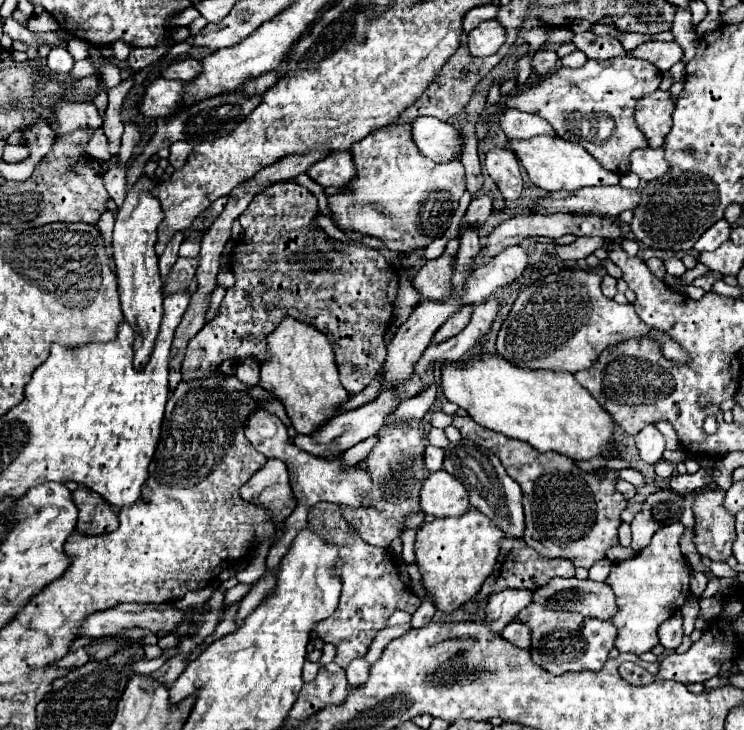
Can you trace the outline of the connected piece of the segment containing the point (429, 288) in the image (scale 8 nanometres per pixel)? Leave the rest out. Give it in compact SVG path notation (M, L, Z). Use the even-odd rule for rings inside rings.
M460 236L446 244L446 250L440 258L428 260L412 280L414 290L420 294L420 302L426 300L446 300L452 292L452 268L454 258L460 248Z

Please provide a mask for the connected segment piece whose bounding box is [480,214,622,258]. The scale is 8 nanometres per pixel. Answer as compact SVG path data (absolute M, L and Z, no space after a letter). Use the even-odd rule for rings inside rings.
M520 214L514 216L506 222L502 222L486 240L486 246L482 248L480 256L484 258L492 258L496 254L500 254L504 248L520 244L522 238L528 236L546 236L546 238L560 238L564 234L576 234L576 236L602 236L602 238L610 238L610 240L620 240L622 230L618 226L618 220L614 218L606 218L606 216L596 216L596 214L550 214L550 216L542 216L542 214Z

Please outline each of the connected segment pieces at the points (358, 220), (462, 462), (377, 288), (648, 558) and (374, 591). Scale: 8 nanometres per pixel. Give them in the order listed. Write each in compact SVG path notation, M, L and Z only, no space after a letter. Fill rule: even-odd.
M400 120L370 132L350 152L356 174L348 182L346 192L328 196L330 216L340 230L378 238L388 250L402 254L422 250L432 240L444 236L452 214L458 210L458 200L466 192L460 160L434 164L413 143L411 124ZM426 202L432 202L434 208L422 208Z
M460 440L458 444L450 444L446 448L444 458L444 470L458 478L464 488L470 492L470 504L472 508L480 510L484 516L488 516L506 536L510 538L522 538L524 534L524 512L522 512L522 488L516 480L512 480L500 458L492 452L482 450L480 458L480 446L470 440Z
M296 182L268 186L268 190L260 192L260 196L252 200L250 208L244 210L244 216L240 216L244 234L234 244L230 256L230 270L236 278L236 284L226 290L218 318L208 322L190 340L182 366L184 382L200 380L214 374L226 360L234 364L238 364L244 358L256 358L258 362L264 362L268 358L266 336L284 320L284 316L292 316L294 320L302 320L304 324L314 326L330 340L336 354L340 382L350 394L362 392L368 386L368 382L380 372L386 360L384 334L392 322L394 298L398 290L398 272L374 248L348 246L330 240L322 230L316 228L316 210L318 202L314 194Z
M680 522L664 526L654 534L652 542L642 548L636 556L612 564L610 576L604 580L616 596L618 612L610 618L616 626L618 636L614 646L618 652L644 654L658 644L658 626L668 620L674 612L682 608L682 604L690 596L690 566L680 552L680 536L684 526Z
M328 502L316 504L308 514L308 522L312 530L324 538L324 542L328 540L328 544L338 546L334 572L342 580L342 594L336 612L330 618L316 624L316 628L312 630L312 638L334 644L336 646L334 662L340 668L346 668L354 658L366 656L372 640L382 628L386 628L386 622L392 616L392 612L406 610L414 614L420 608L422 600L412 590L406 590L406 584L398 576L398 562L386 548L370 546L348 530L340 506Z

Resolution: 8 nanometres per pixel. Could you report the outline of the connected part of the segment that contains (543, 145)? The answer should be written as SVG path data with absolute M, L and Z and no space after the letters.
M534 136L528 140L508 140L508 148L518 156L534 186L546 192L578 190L584 186L618 184L618 174L604 170L580 144L572 144L558 136Z

